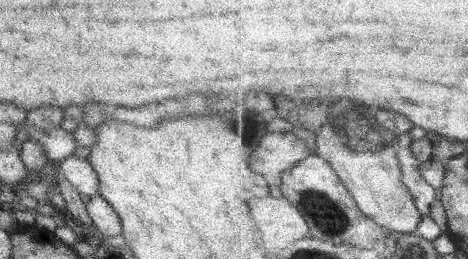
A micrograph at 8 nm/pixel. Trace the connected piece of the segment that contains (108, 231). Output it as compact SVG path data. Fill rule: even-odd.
M97 194L86 204L93 228L100 237L117 237L123 234L121 219L107 200Z

